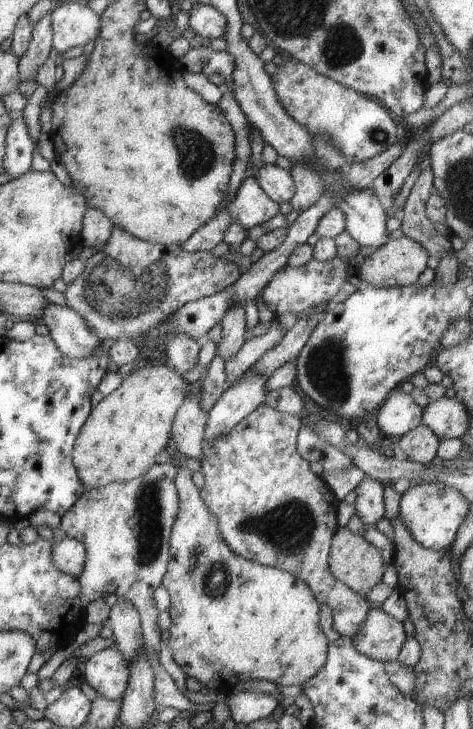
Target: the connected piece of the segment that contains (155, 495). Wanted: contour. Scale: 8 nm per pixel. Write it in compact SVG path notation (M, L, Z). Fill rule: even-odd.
M173 463L154 464L135 479L114 481L104 487L86 489L71 509L61 516L61 529L68 537L78 539L86 547L87 561L80 576L77 576L79 597L84 606L110 593L130 601L139 612L145 646L153 648L158 654L162 637L156 625L160 612L154 605L153 594L161 586L170 558L169 538L179 511L179 496L175 485L178 471Z

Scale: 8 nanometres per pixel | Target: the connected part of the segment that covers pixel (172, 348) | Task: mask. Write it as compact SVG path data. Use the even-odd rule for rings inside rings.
M173 333L166 339L165 354L168 364L181 375L198 365L200 344L182 333Z

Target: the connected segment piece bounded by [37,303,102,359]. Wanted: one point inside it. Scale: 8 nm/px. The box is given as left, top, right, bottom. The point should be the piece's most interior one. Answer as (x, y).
(68, 329)

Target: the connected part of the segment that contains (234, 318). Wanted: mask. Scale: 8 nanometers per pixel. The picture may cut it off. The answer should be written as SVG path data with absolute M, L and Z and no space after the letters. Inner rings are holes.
M236 303L226 311L222 319L222 338L217 345L217 354L225 362L231 359L248 340L245 312L242 303Z

